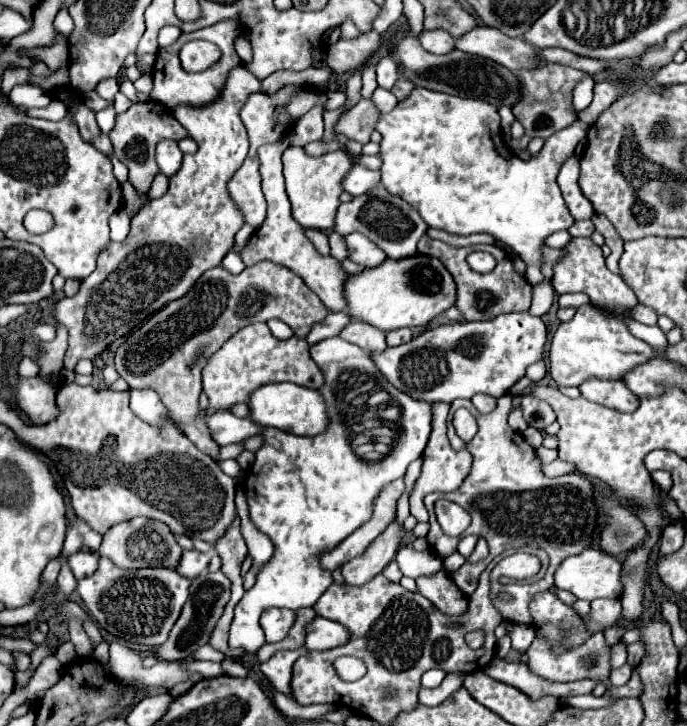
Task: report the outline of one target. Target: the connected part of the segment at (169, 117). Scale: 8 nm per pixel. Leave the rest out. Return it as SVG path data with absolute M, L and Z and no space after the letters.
M153 100L133 104L127 112L117 114L115 128L109 132L109 138L115 148L115 156L129 168L129 182L141 194L149 192L153 178L159 174L159 168L155 162L155 144L163 138L181 140L187 136L189 136L187 130L175 120L175 116L165 106L161 106Z

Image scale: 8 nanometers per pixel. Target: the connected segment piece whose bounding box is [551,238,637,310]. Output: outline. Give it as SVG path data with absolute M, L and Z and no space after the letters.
M573 238L567 246L567 256L555 266L553 270L553 288L559 294L565 292L585 292L591 298L591 304L595 306L615 306L633 310L637 306L637 298L633 296L633 290L605 266L605 258L601 254L601 248L593 244L591 238Z

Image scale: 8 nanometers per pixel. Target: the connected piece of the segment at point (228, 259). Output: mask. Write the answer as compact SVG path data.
M229 252L225 258L223 258L223 268L225 270L229 270L229 272L233 272L233 274L239 274L239 272L243 272L245 270L245 264L243 264L243 260L241 260L241 256L237 254L237 252Z

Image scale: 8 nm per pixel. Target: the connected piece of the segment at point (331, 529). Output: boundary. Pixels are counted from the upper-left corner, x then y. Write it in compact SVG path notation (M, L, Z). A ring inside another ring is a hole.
M335 336L313 344L309 352L325 374L321 394L329 404L331 424L327 432L313 438L267 428L263 432L265 444L255 454L257 460L247 472L245 488L249 494L251 520L261 532L269 534L275 552L259 572L255 586L243 594L235 608L229 646L243 646L245 652L257 652L257 648L265 644L265 635L259 624L265 608L299 610L313 606L333 584L331 572L323 570L319 564L321 554L337 548L349 532L357 530L373 516L373 502L379 492L389 482L405 476L407 466L423 454L431 434L431 404L417 402L411 396L397 392L397 388L393 388L377 368L373 368L365 350ZM365 382L377 382L401 408L401 436L391 452L375 462L357 456L349 442L349 404L359 396L359 388Z

